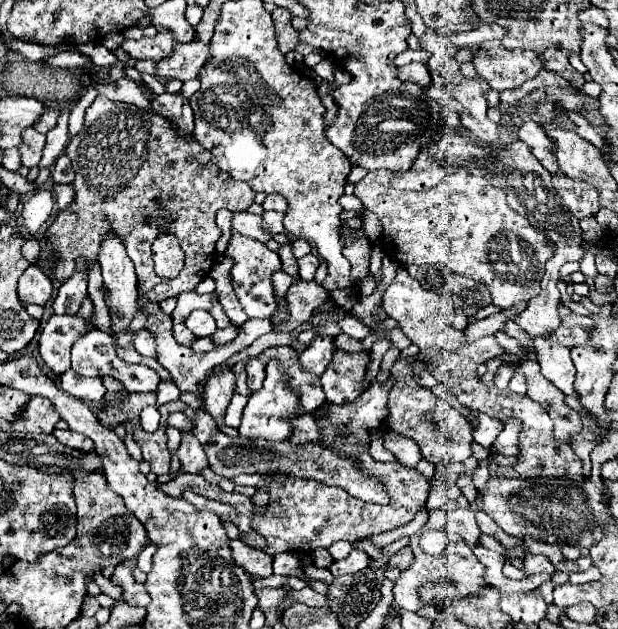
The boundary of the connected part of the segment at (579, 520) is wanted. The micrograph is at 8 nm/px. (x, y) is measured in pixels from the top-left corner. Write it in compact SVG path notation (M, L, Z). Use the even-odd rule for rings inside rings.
M594 463L588 481L564 481L564 479L504 479L490 477L488 483L478 491L482 499L482 509L512 537L532 535L538 541L550 545L572 545L590 547L602 537L602 479L600 463Z

